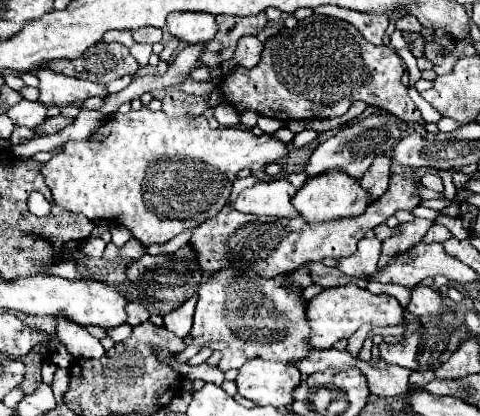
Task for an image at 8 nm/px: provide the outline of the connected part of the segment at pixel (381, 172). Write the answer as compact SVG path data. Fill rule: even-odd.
M379 154L369 166L369 170L365 172L365 176L361 178L361 186L369 190L371 198L379 198L387 190L389 176L391 176L389 168L391 168L391 158L387 154Z

